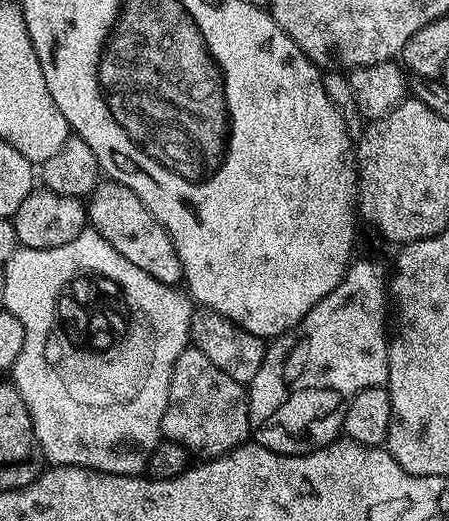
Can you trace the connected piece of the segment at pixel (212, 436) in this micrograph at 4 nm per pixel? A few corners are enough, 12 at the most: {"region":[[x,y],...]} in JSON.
{"region":[[175,358],[161,434],[197,458],[251,436],[246,385]]}

